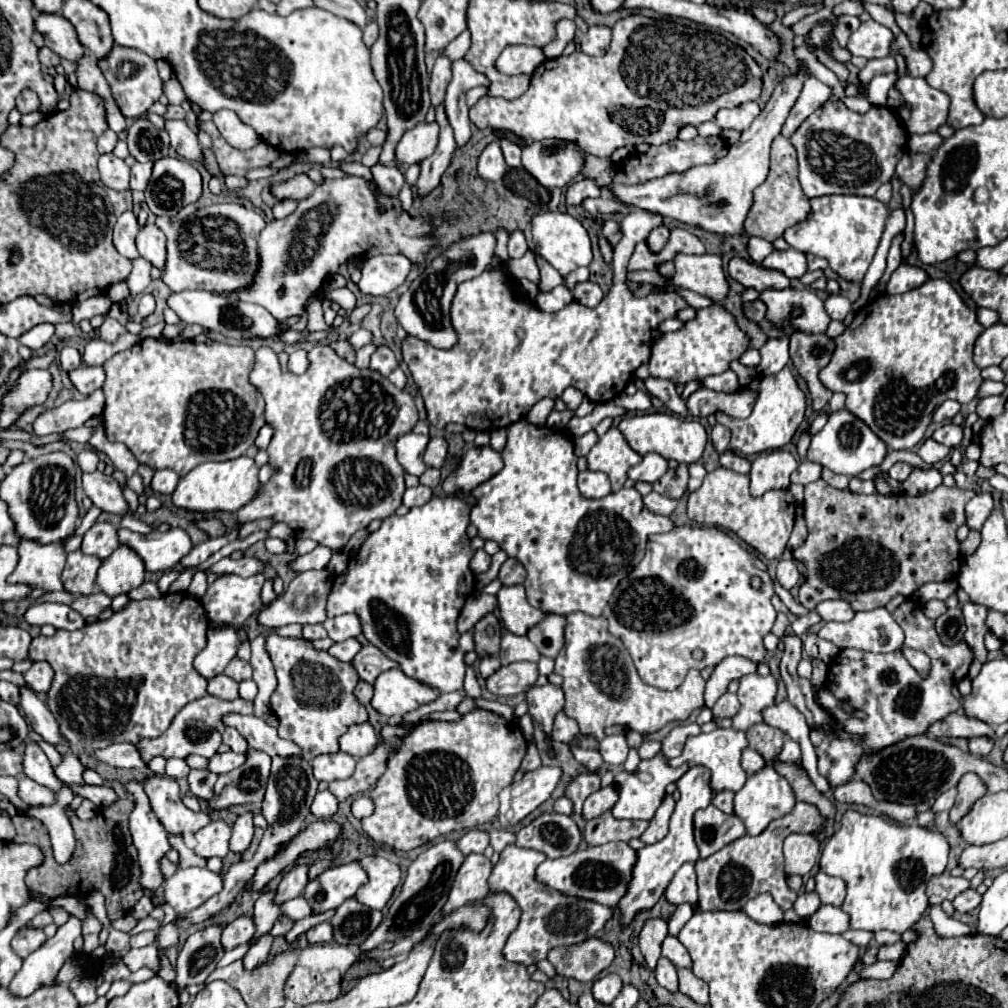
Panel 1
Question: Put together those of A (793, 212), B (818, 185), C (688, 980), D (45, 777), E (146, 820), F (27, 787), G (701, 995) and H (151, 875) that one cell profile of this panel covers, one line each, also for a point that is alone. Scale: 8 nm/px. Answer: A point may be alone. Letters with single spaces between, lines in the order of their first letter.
A
B
C G
D
E H
F

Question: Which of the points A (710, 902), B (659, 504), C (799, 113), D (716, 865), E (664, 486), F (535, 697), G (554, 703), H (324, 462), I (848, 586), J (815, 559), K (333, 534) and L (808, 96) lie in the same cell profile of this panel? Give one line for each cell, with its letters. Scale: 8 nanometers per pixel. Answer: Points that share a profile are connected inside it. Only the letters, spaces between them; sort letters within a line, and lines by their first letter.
A D
B
C L
E
F G
H K
I J

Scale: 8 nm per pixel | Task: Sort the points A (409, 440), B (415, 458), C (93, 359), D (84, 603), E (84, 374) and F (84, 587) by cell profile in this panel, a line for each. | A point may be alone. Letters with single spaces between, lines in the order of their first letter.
A B
C
D
E
F

